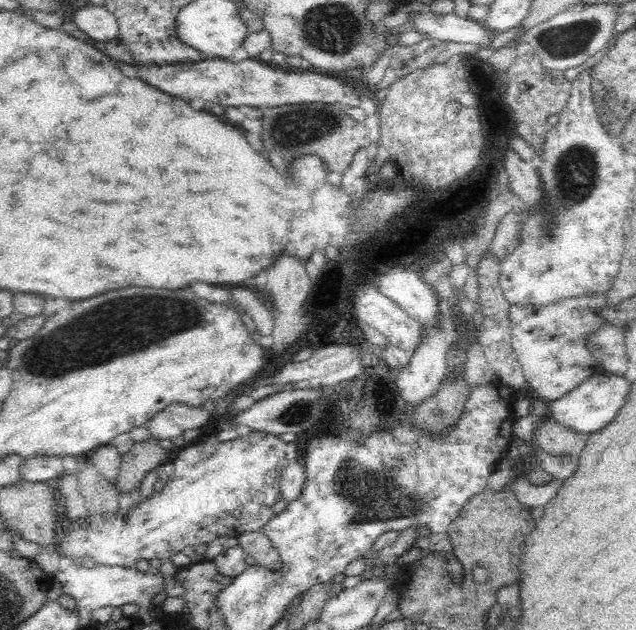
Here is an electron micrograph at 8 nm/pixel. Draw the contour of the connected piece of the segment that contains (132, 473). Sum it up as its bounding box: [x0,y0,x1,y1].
[116,441,174,493]

